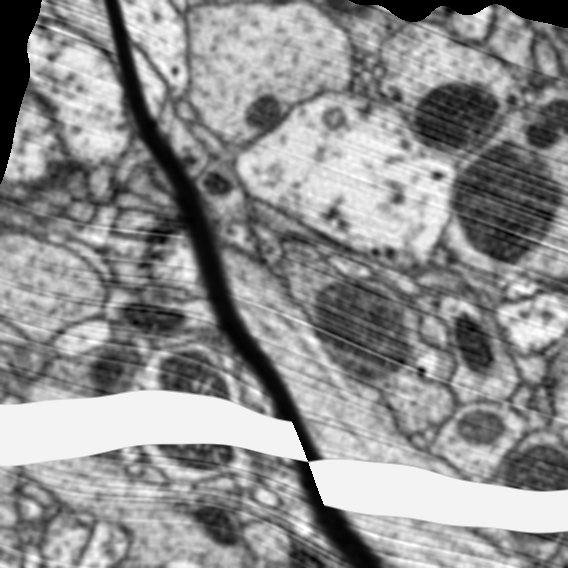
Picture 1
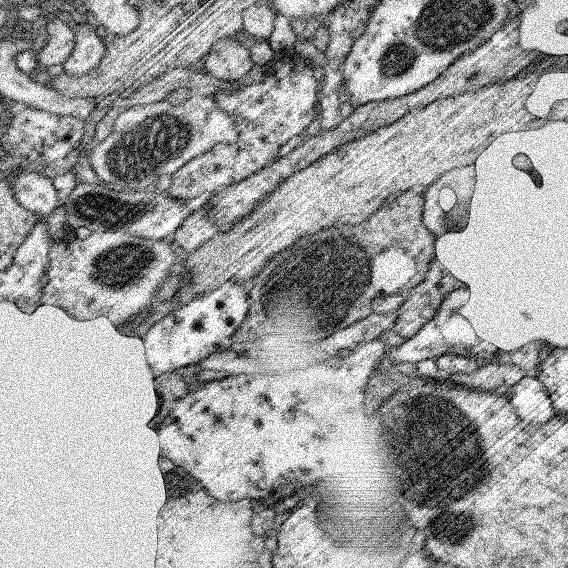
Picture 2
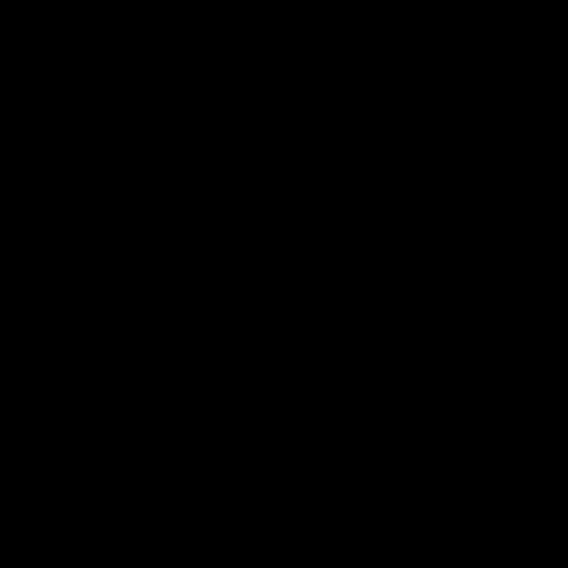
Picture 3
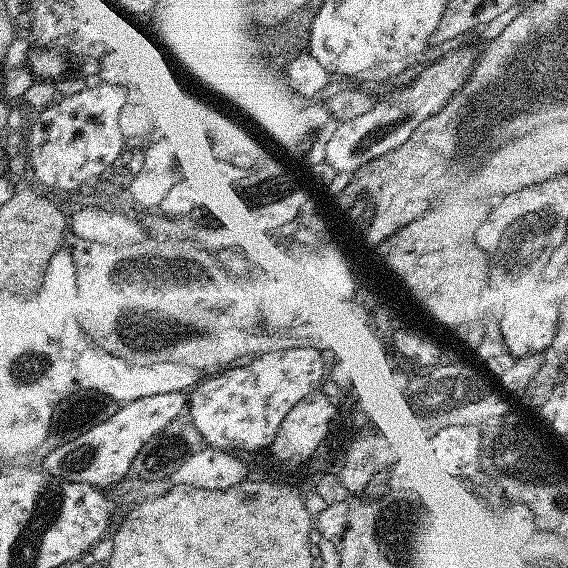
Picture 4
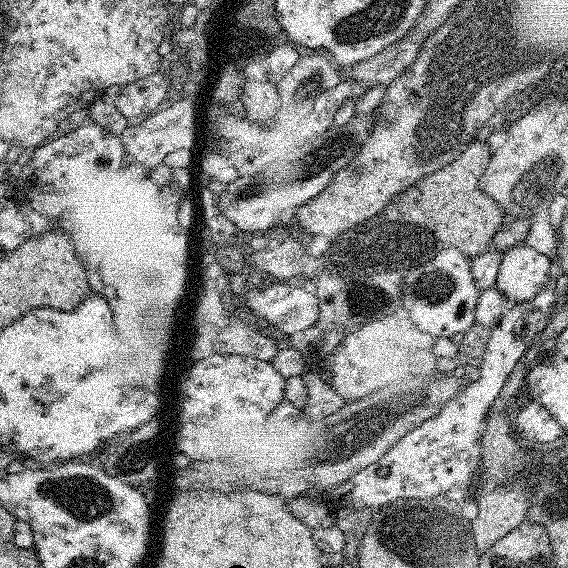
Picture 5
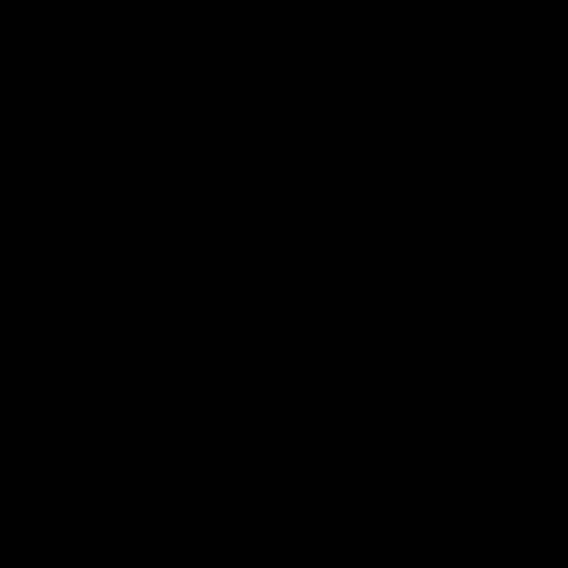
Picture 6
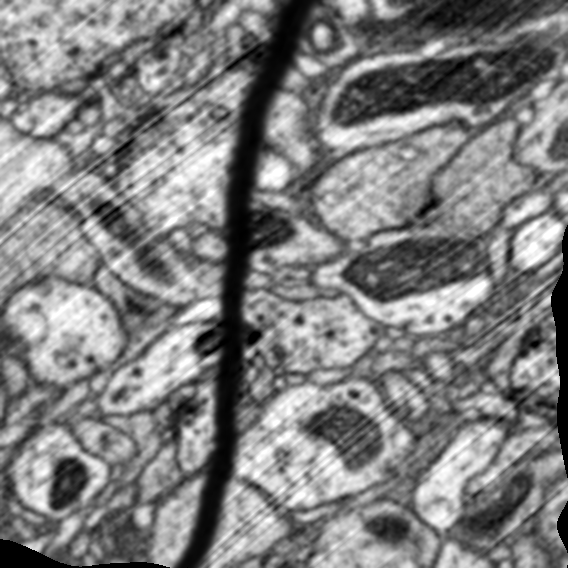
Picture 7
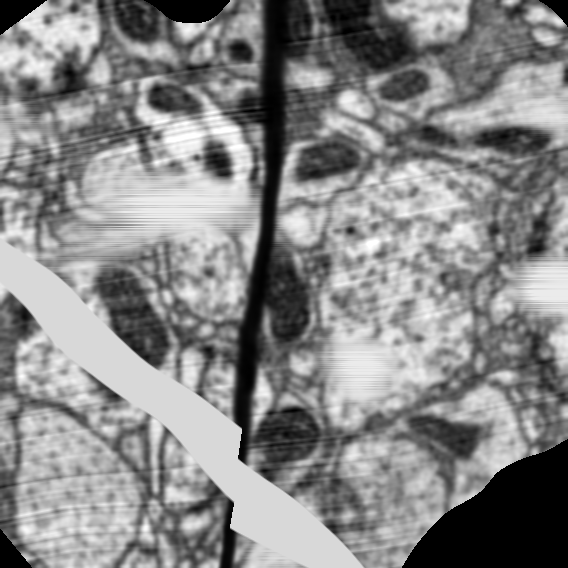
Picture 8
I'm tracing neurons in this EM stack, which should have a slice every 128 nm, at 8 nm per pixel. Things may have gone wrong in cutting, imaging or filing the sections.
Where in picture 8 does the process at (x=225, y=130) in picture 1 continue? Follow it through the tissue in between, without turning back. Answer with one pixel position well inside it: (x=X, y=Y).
(x=79, y=496)

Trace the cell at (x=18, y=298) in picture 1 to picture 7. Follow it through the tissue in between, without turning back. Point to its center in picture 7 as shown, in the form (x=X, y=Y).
(x=47, y=241)

